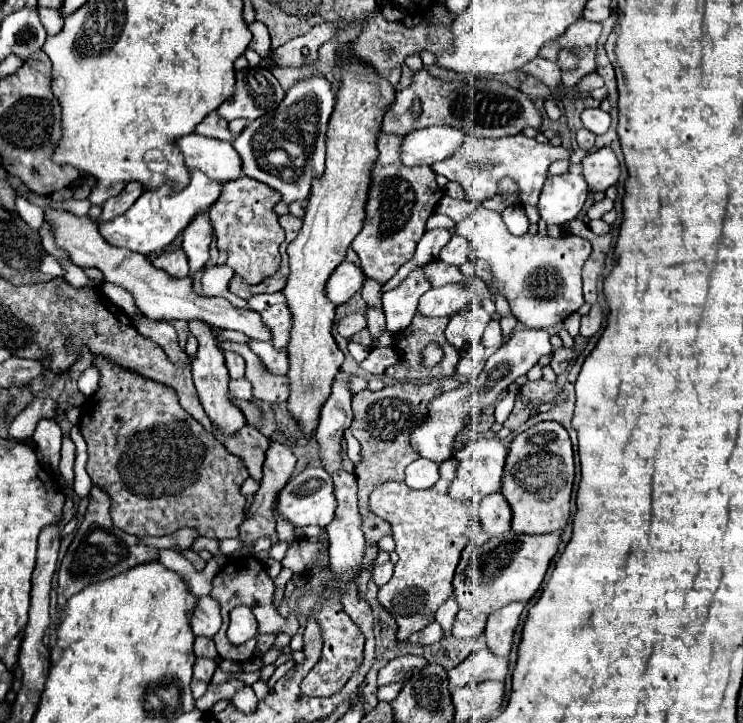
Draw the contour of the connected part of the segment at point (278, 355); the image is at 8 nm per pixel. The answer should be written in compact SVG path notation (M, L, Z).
M251 340L249 346L271 372L287 374L289 360L287 360L287 350L285 348L283 350L275 350L275 346L271 346L271 342L257 342L257 340Z

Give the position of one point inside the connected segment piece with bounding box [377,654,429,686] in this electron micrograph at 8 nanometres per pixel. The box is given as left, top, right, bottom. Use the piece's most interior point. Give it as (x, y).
(402, 667)

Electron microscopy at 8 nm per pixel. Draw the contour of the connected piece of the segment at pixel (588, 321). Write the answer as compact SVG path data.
M599 304L591 306L591 312L581 318L581 336L591 338L603 324L603 310Z

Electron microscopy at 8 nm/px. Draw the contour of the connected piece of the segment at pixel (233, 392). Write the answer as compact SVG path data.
M245 378L241 380L231 380L229 382L229 396L233 398L241 398L241 400L251 400L253 398L253 390L251 390L251 382L247 382Z

